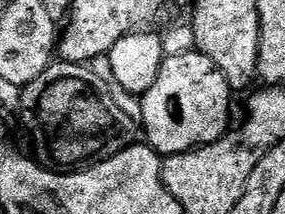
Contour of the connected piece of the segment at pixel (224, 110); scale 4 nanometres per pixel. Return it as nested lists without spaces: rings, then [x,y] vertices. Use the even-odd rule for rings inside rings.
[[[194,50],[166,57],[160,66],[157,80],[141,96],[141,123],[147,131],[146,143],[160,157],[166,158],[192,152],[202,144],[219,140],[227,135],[232,123],[231,96],[233,89],[227,84],[227,79],[202,52]]]

